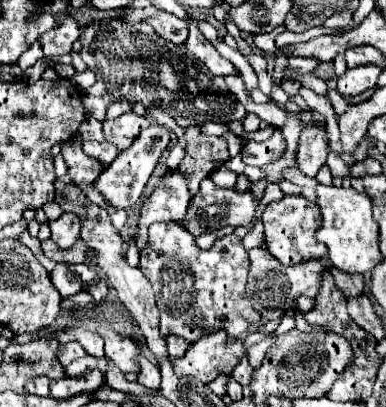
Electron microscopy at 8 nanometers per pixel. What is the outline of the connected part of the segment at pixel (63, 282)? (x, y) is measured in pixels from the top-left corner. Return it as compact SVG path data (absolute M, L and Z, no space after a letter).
M57 264L49 276L51 276L53 286L59 290L61 298L75 296L75 294L79 294L79 292L81 292L81 288L83 288L81 278L79 278L79 276L75 276L75 274L71 274L71 272L69 272L69 268L67 268L65 264Z

